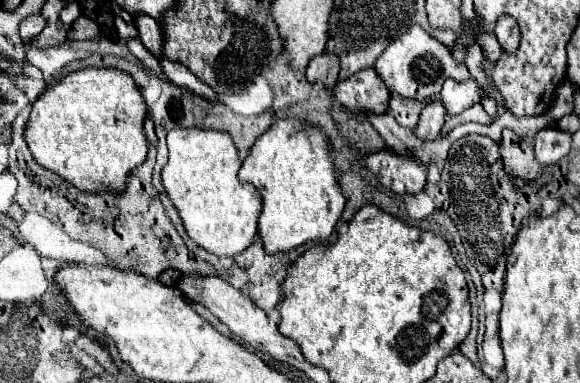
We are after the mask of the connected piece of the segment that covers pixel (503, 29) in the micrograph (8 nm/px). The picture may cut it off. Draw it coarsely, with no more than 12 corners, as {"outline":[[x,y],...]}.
{"outline":[[498,17],[494,33],[506,53],[516,53],[520,29],[514,17]]}

